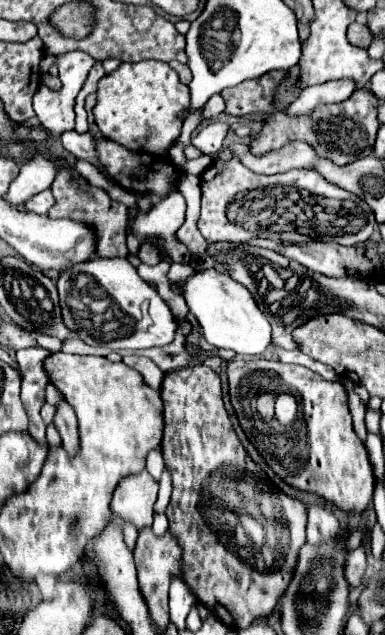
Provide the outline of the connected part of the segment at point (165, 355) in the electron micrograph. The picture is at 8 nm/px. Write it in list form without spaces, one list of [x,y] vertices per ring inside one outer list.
[[[184,320],[178,326],[172,344],[162,346],[162,348],[154,348],[154,350],[140,350],[140,354],[150,358],[164,374],[172,372],[172,370],[180,370],[180,368],[188,366],[192,360],[192,354],[188,350],[188,342],[186,342],[190,332],[192,332],[192,326],[188,320]]]

